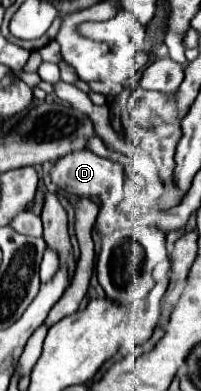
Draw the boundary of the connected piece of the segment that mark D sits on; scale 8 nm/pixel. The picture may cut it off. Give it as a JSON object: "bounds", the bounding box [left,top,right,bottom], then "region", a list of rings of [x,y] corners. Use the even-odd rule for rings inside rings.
{"bounds":[50,149,124,197],"region":[[[78,149],[72,153],[66,153],[64,157],[60,157],[52,169],[50,169],[50,179],[58,189],[64,189],[76,197],[102,197],[104,193],[108,193],[112,187],[122,187],[124,185],[124,167],[104,159],[96,153],[92,153],[90,149]]]}

